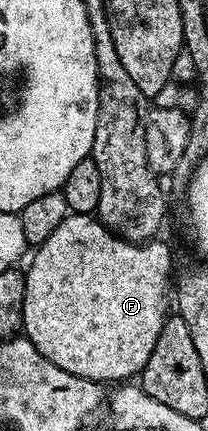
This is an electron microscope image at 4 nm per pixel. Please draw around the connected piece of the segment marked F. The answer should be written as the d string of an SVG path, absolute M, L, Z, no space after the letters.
M89 214L66 215L66 219L41 246L33 251L34 259L30 267L25 267L26 283L24 284L24 304L22 305L21 333L42 353L45 358L52 360L56 368L64 368L64 372L72 372L72 376L87 378L93 382L103 384L122 384L133 376L141 375L142 369L148 364L148 356L152 356L152 348L156 348L156 336L160 336L160 328L165 324L168 311L166 311L166 293L172 290L172 274L170 278L170 250L159 240L149 242L129 242L119 238L117 234L107 230L97 217Z

